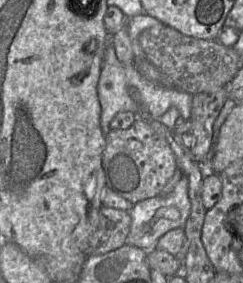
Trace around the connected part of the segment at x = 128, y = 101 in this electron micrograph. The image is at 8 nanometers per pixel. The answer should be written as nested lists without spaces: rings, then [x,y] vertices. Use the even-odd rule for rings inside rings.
[[[110,37],[97,85],[97,94],[101,106],[100,126],[104,136],[110,130],[111,120],[123,111],[134,113],[136,118],[159,119],[169,108],[175,107],[182,118],[190,119],[192,95],[175,87],[165,87],[148,81],[139,74],[134,64],[121,63]]]

